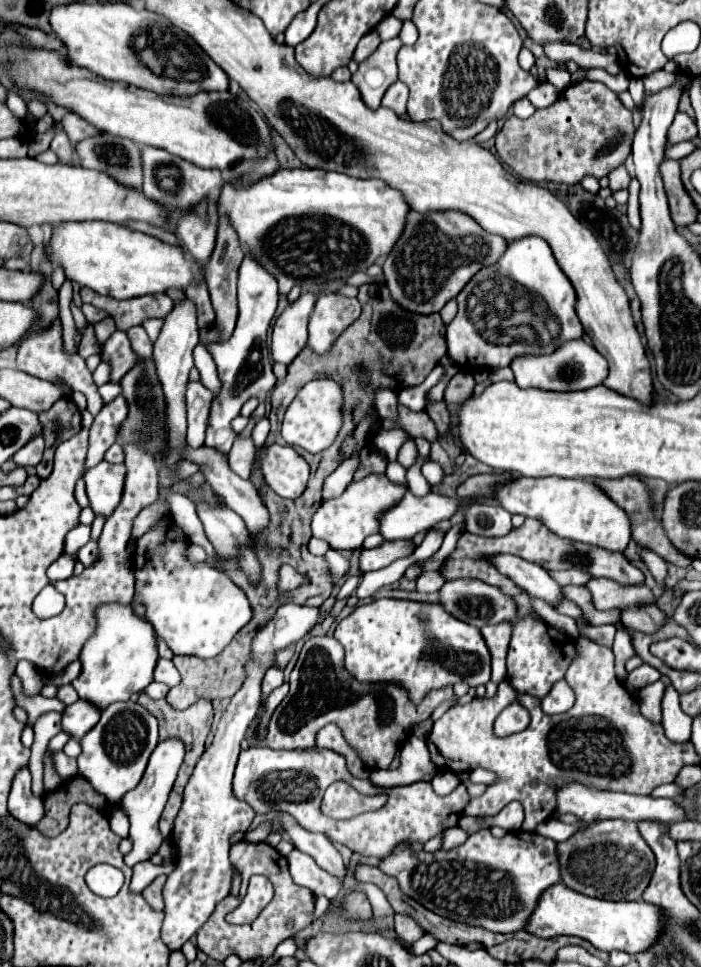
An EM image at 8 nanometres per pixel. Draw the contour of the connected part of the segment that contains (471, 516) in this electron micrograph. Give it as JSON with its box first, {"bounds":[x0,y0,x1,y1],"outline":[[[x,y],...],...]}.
{"bounds":[464,502,512,536],"outline":[[[472,502],[464,506],[466,530],[478,536],[504,536],[512,530],[512,514],[494,502]]]}

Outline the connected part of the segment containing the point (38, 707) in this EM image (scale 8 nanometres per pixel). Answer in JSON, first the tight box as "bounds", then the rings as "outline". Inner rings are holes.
{"bounds":[12,674,66,726],"outline":[[[12,674],[12,692],[14,692],[14,700],[20,708],[24,708],[28,712],[28,726],[34,726],[36,720],[44,714],[44,712],[50,712],[50,710],[56,710],[56,712],[62,712],[66,706],[58,700],[58,698],[44,698],[44,696],[28,696],[24,694],[24,688],[22,688],[22,682],[16,674]]]}

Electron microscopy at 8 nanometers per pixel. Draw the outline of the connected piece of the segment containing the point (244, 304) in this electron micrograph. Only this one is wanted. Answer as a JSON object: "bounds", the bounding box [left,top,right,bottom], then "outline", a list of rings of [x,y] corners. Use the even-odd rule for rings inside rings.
{"bounds":[202,256,278,452],"outline":[[[246,256],[238,276],[238,322],[232,338],[222,344],[202,342],[206,350],[212,354],[222,382],[220,392],[212,400],[208,428],[206,428],[206,444],[220,452],[228,452],[236,440],[236,432],[232,430],[230,422],[236,416],[240,416],[244,402],[252,396],[264,396],[276,384],[276,378],[272,372],[272,360],[266,346],[266,332],[276,312],[276,306],[278,306],[276,280],[266,270],[260,270],[260,266],[256,266],[256,262],[252,262]]]}

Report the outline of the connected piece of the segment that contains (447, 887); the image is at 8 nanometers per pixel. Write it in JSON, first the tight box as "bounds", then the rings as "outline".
{"bounds":[380,830,562,934],"outline":[[[480,830],[480,834],[468,836],[468,840],[452,850],[438,850],[438,852],[412,852],[410,846],[400,846],[396,854],[384,858],[380,862],[380,870],[388,876],[394,876],[400,882],[400,888],[414,900],[418,900],[424,908],[450,918],[454,922],[464,922],[470,926],[480,926],[490,932],[512,934],[522,930],[530,916],[534,914],[540,896],[554,884],[562,882],[560,874],[560,860],[556,852],[556,842],[540,836],[536,832],[508,832],[502,838],[492,836],[490,830]]]}

